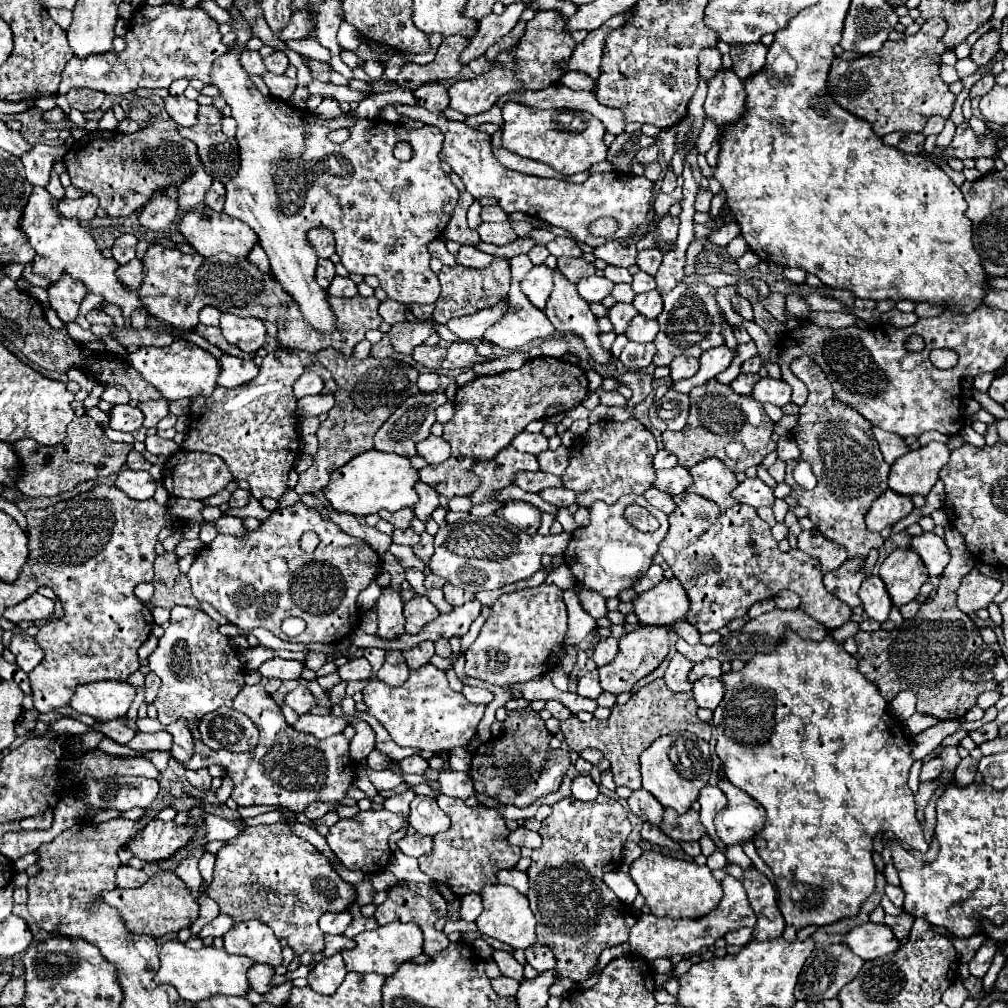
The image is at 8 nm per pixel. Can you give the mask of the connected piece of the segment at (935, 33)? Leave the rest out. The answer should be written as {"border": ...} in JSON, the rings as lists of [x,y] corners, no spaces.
{"border":[[[928,18],[912,36],[890,42],[868,56],[854,60],[834,58],[828,72],[828,88],[838,106],[872,124],[874,132],[882,138],[890,132],[922,132],[928,116],[948,116],[954,104],[954,94],[938,76],[940,54],[946,50],[940,44],[944,34],[944,20]]]}

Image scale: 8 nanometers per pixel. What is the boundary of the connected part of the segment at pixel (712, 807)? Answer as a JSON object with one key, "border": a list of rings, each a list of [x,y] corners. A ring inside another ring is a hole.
{"border":[[[706,784],[702,790],[700,790],[700,796],[698,796],[698,802],[700,802],[700,820],[702,824],[706,826],[706,830],[710,832],[710,838],[716,842],[716,846],[722,848],[722,852],[726,852],[724,844],[720,844],[720,840],[716,840],[716,832],[714,832],[714,816],[726,806],[726,796],[724,792],[718,788],[718,786],[710,786]]]}

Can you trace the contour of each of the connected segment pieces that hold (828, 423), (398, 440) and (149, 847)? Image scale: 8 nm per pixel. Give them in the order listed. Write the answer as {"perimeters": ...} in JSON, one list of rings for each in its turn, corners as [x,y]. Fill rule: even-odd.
{"perimeters":[[[[804,356],[794,360],[790,368],[796,378],[802,380],[808,388],[808,400],[804,406],[800,406],[798,424],[792,428],[792,436],[802,452],[800,458],[810,462],[818,484],[814,490],[802,490],[794,482],[792,470],[796,466],[796,460],[786,462],[784,482],[792,486],[792,496],[800,506],[806,506],[808,518],[824,538],[844,546],[848,558],[866,558],[872,548],[878,550],[884,544],[884,538],[880,534],[866,532],[864,518],[872,502],[888,490],[890,466],[886,464],[870,432],[872,424],[868,424],[868,420],[864,420],[864,416],[860,416],[854,408],[834,398],[832,386],[820,366]]],[[[418,392],[416,396],[410,396],[408,400],[404,400],[404,404],[400,404],[394,414],[378,428],[376,436],[374,436],[374,448],[380,452],[394,452],[394,454],[402,454],[412,458],[416,454],[416,444],[424,438],[428,438],[432,424],[436,422],[436,408],[446,404],[448,398],[444,392]]],[[[150,820],[128,844],[134,856],[150,862],[160,858],[170,858],[178,848],[182,848],[194,832],[186,826],[176,826],[174,822]]]]}

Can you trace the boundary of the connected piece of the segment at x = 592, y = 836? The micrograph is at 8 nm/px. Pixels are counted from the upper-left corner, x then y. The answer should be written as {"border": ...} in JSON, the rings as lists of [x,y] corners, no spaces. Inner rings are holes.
{"border":[[[600,794],[592,802],[580,802],[574,796],[568,796],[556,802],[552,806],[552,814],[546,820],[542,820],[542,826],[538,830],[538,834],[542,836],[542,846],[532,850],[532,864],[528,868],[530,890],[526,896],[530,900],[530,908],[538,922],[536,926],[538,942],[546,944],[552,950],[556,958],[556,972],[562,978],[568,976],[574,982],[586,980],[592,968],[596,966],[602,950],[626,942],[630,928],[636,924],[632,908],[620,902],[606,888],[602,880],[606,872],[620,868],[622,850],[624,850],[630,830],[632,826],[626,818],[626,808],[618,800],[604,796],[604,794]]]}

